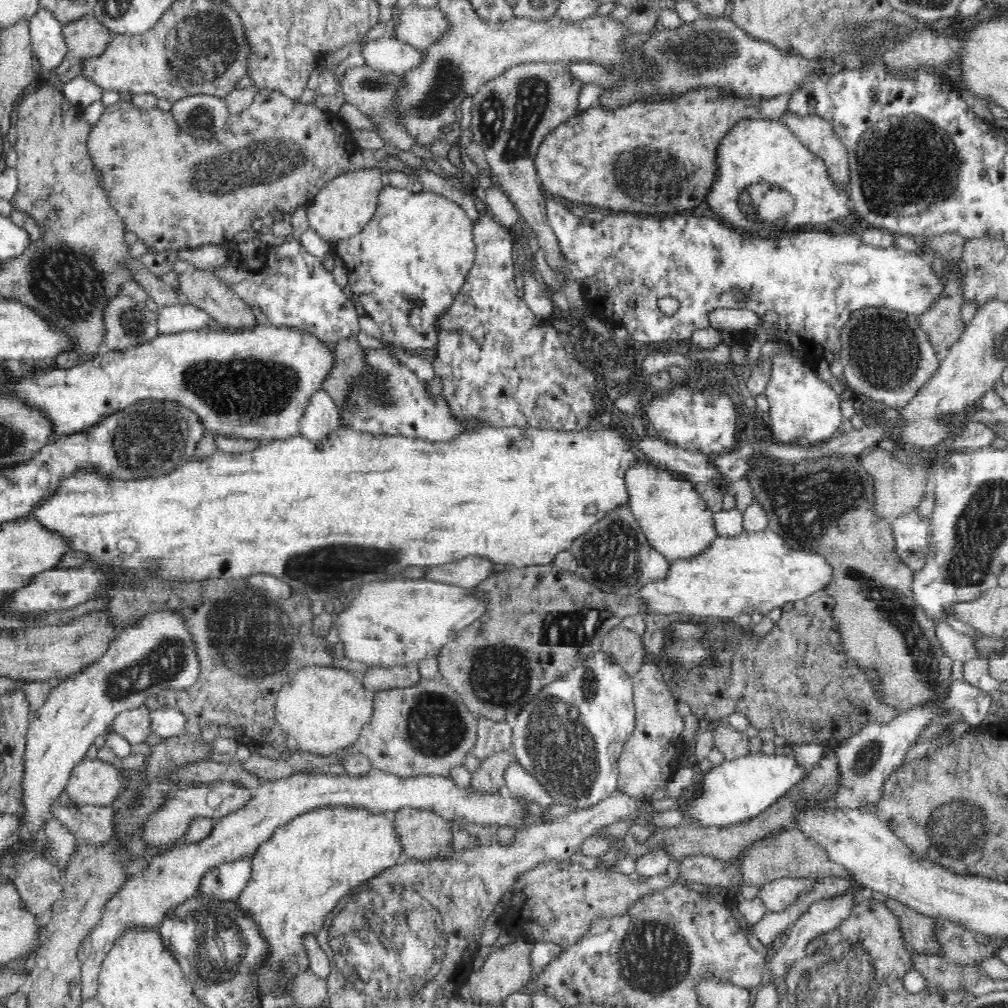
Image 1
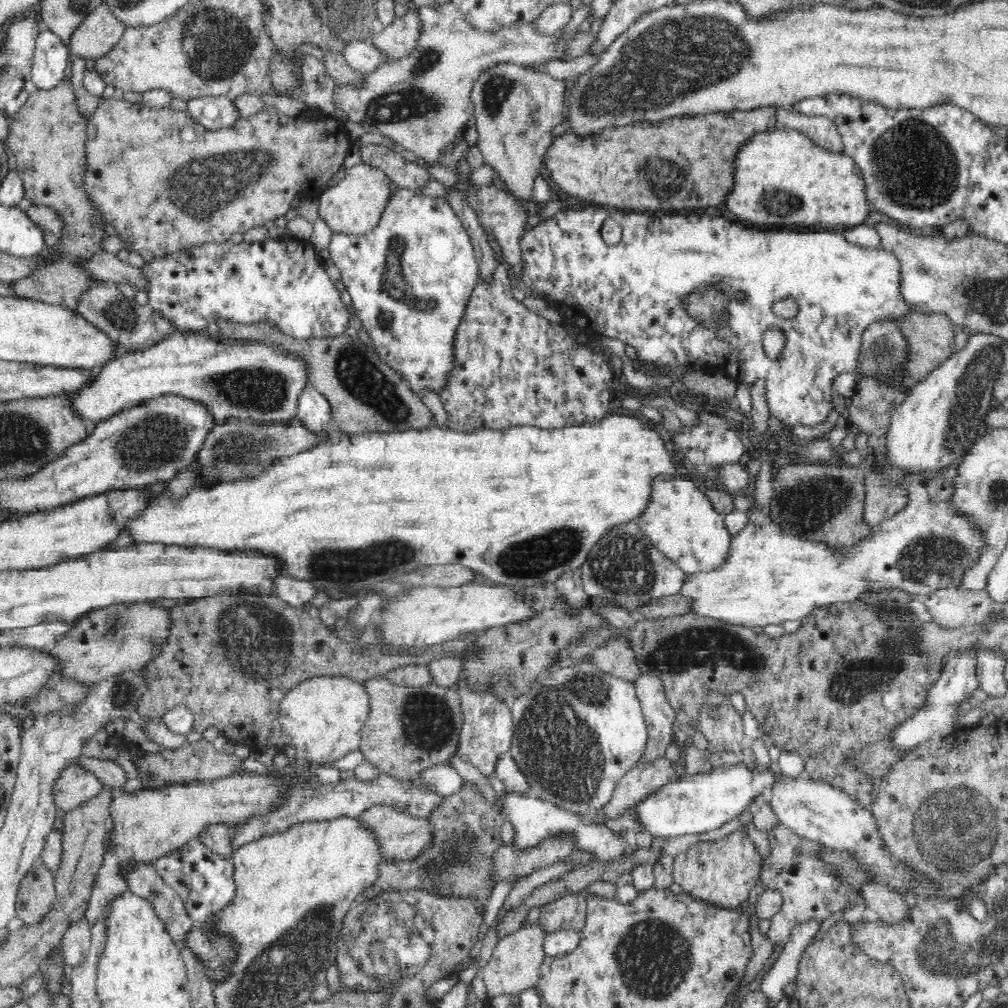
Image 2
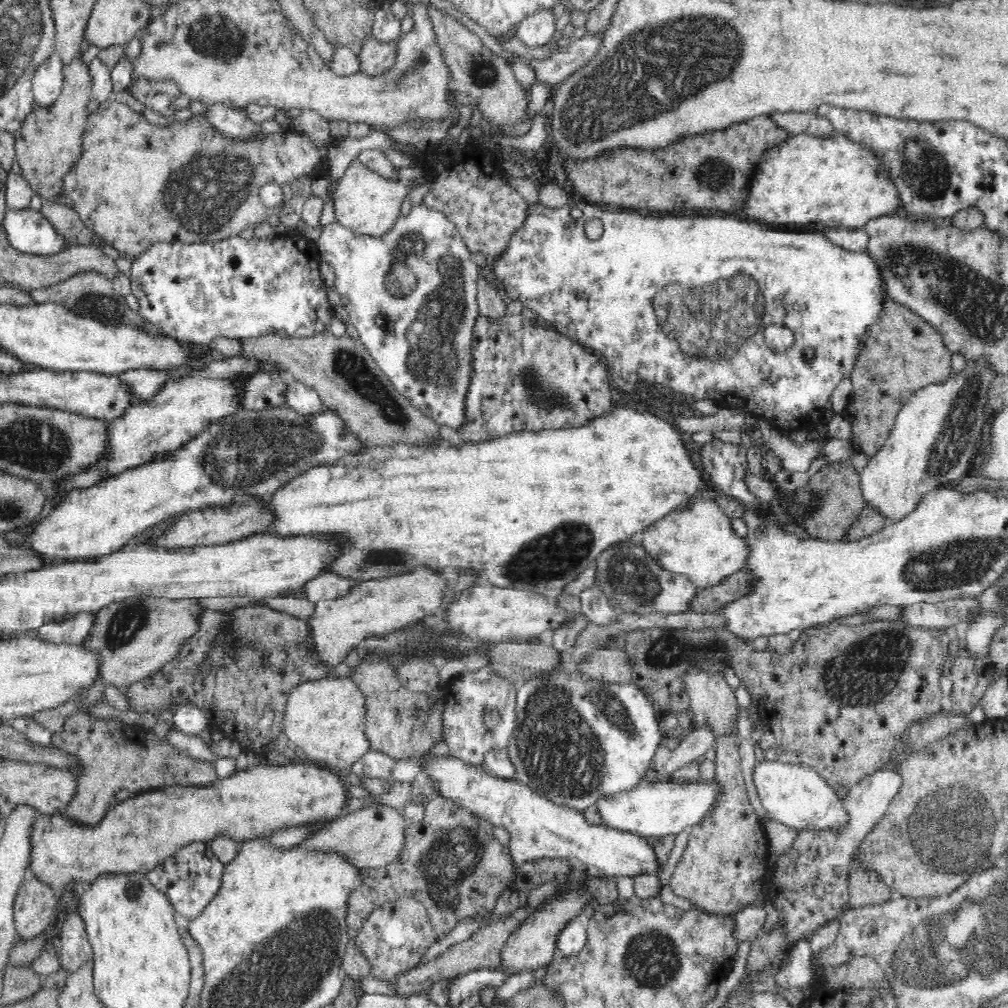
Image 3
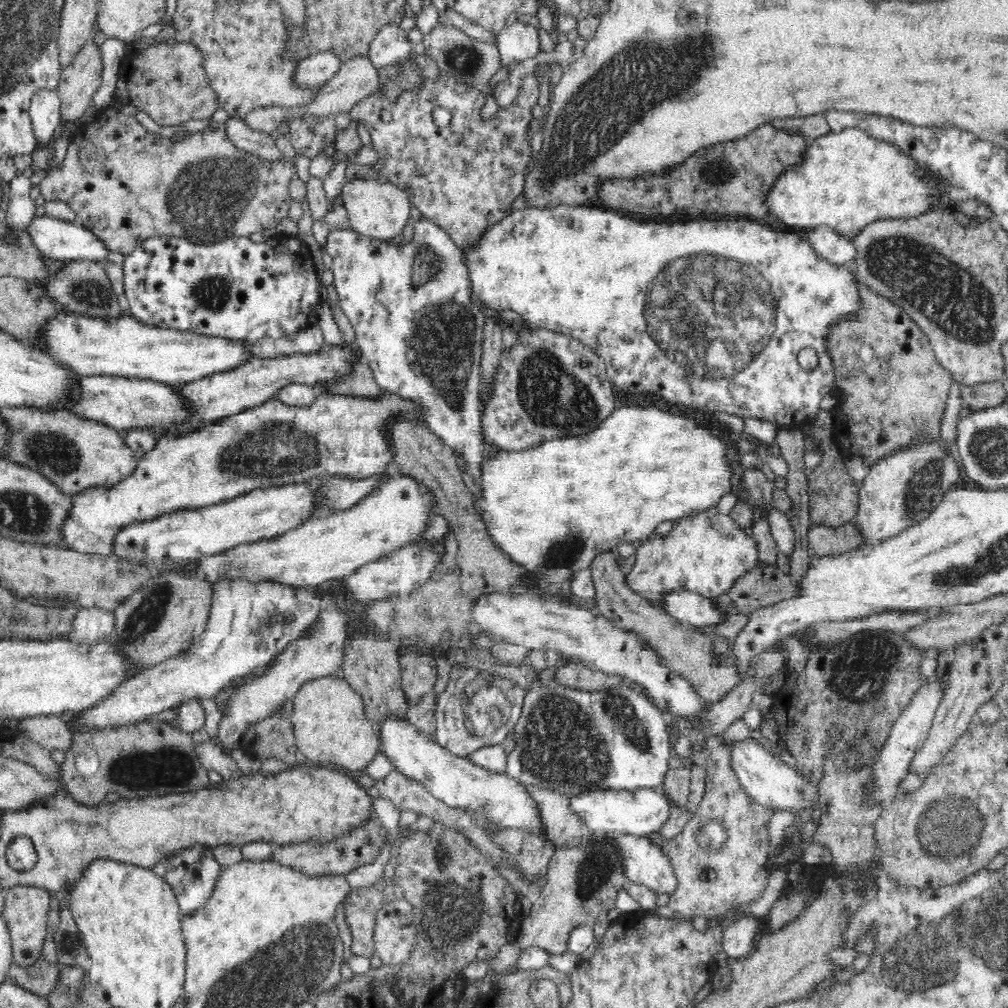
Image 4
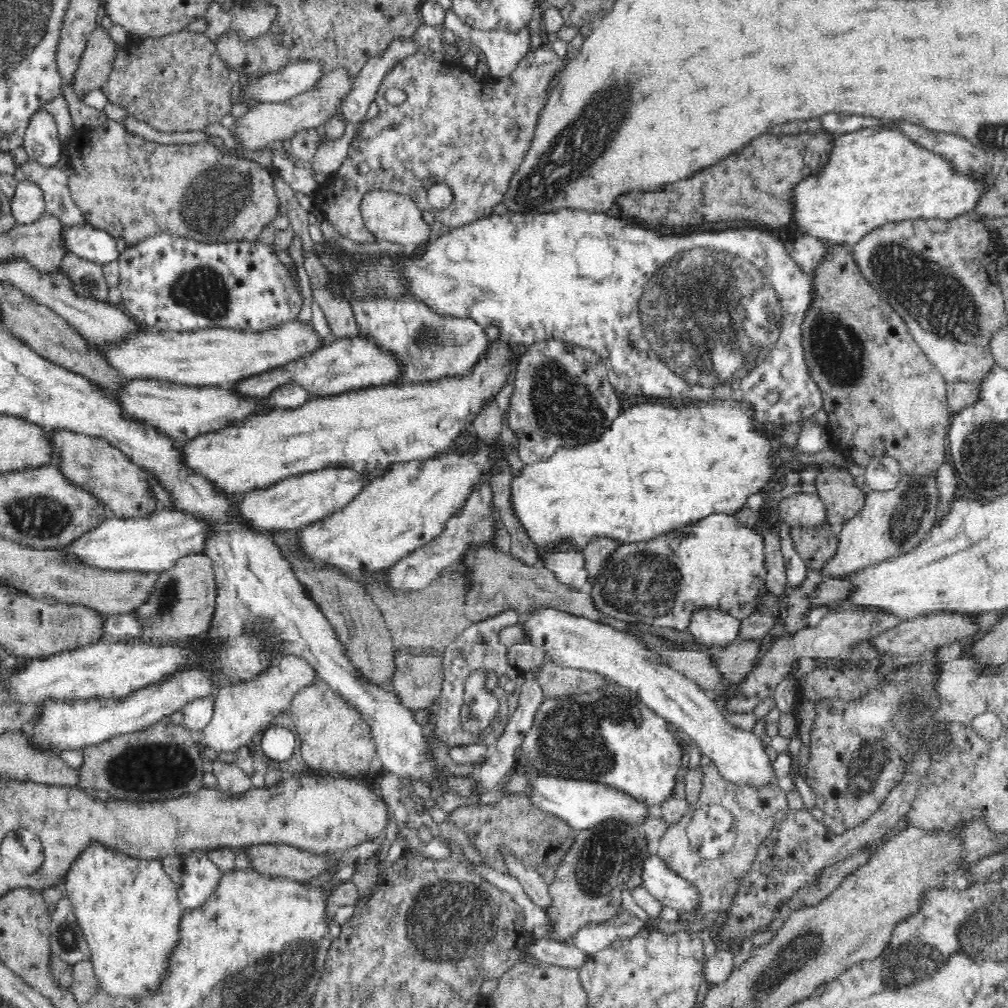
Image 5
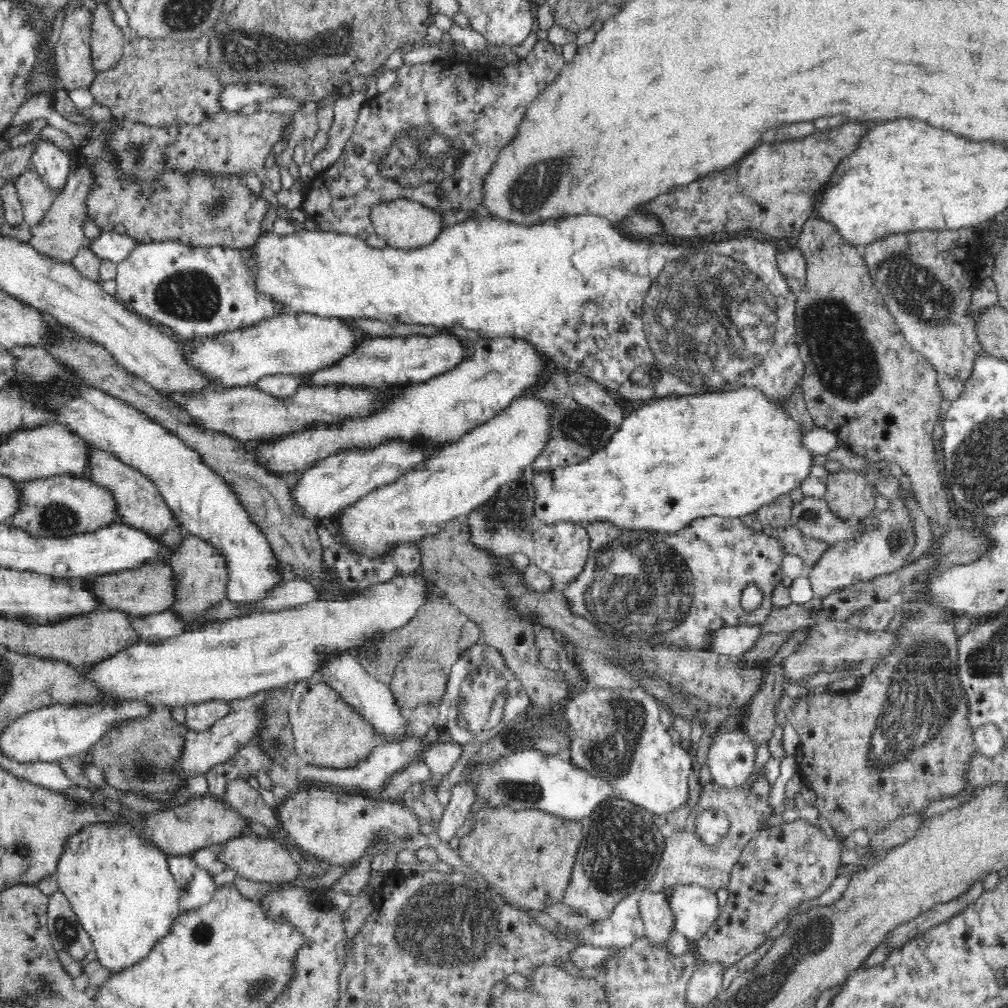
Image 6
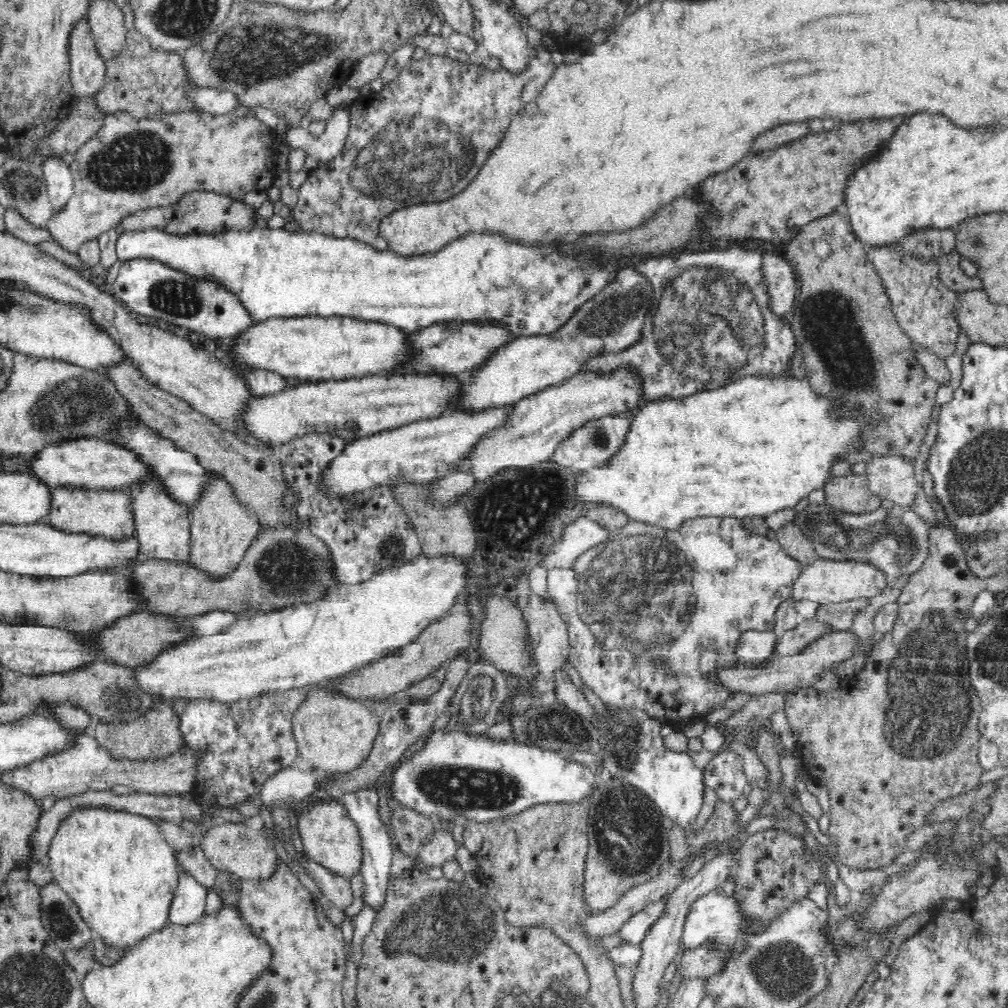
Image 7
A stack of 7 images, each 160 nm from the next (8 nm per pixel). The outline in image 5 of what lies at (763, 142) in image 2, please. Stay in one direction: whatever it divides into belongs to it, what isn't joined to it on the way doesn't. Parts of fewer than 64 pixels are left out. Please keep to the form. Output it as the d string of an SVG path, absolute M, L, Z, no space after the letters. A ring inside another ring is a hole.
M878 126L866 129L855 130L846 134L832 136L830 154L828 154L828 162L825 161L824 166L810 176L804 177L800 182L797 182L792 187L792 221L800 228L805 235L810 235L822 238L832 246L840 246L847 243L853 247L862 240L864 234L872 232L873 229L884 226L886 223L900 222L904 220L940 218L941 220L952 220L956 216L969 216L974 205L978 202L980 193L987 189L989 185L984 185L984 181L971 180L968 176L962 175L960 172L953 169L951 163L944 160L941 156L934 154L918 146L912 144L909 140L895 127Z

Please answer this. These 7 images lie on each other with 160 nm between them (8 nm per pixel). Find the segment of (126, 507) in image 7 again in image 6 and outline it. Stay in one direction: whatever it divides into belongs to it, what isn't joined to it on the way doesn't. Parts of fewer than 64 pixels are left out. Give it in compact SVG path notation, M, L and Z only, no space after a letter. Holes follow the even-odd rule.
M66 473L22 481L17 484L17 492L19 492L17 507L13 515L4 522L4 525L7 525L11 530L27 532L30 536L41 539L74 536L94 532L105 525L109 525L112 521L118 520L112 495L106 489L93 484L86 476L73 476Z

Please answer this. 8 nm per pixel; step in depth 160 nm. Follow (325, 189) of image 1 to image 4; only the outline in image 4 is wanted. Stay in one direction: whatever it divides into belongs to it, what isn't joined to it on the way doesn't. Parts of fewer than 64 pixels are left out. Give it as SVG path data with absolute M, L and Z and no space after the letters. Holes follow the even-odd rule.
M356 177L342 187L342 205L352 229L369 239L388 240L403 234L410 216L412 199L404 189L390 181Z

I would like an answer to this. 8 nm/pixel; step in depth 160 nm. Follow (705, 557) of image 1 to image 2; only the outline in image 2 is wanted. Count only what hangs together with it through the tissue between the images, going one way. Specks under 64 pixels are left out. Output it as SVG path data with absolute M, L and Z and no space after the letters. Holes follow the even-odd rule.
M910 476L908 482L905 482L905 485L909 487L909 500L908 504L906 504L906 508L892 517L885 518L880 525L874 528L870 539L864 540L858 547L853 547L851 552L844 552L843 555L840 555L839 552L833 552L831 548L824 543L810 543L809 541L800 540L795 536L786 534L778 524L772 522L772 518L769 515L769 507L766 507L760 512L752 510L749 513L750 519L748 524L729 540L730 544L728 545L728 552L724 562L720 564L719 567L708 572L685 574L683 583L680 585L679 591L676 594L687 599L691 612L699 614L700 616L723 620L733 625L744 625L753 628L756 626L780 625L781 622L786 619L798 621L801 619L801 616L806 616L814 607L821 607L831 602L838 601L854 602L854 600L860 596L860 593L864 591L879 591L880 588L900 587L916 597L925 599L934 594L936 590L940 590L940 588L952 589L952 584L956 584L959 581L957 577L961 575L963 568L968 566L969 562L973 560L973 557L977 556L977 549L980 548L980 544L983 544L983 542L981 542L981 538L977 536L975 528L973 528L967 520L953 514L953 511L949 510L947 502L928 501L928 493L926 493L926 490L924 490L922 486L918 486L918 480L916 480L916 478L911 478Z

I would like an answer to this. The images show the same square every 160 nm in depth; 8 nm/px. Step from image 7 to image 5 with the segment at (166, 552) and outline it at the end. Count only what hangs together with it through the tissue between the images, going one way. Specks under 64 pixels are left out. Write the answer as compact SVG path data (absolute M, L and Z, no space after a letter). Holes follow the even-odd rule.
M53 428L45 431L44 435L47 435L47 442L51 446L52 460L49 466L56 467L69 483L95 496L100 504L107 507L110 515L136 518L148 516L156 510L144 468L134 463L108 439L67 428Z

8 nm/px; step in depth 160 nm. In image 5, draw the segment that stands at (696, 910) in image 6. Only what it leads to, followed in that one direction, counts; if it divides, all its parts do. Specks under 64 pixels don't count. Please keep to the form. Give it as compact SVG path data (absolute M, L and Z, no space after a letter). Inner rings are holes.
M655 848L645 852L641 863L641 885L663 906L680 911L696 908L697 890L684 877L676 874L658 855Z

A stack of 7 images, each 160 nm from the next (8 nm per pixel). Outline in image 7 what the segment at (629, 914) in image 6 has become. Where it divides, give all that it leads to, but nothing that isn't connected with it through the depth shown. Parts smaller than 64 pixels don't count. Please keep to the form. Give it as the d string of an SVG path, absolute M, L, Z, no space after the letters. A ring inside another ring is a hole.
M662 898L662 900L658 900L658 902L647 904L642 907L642 910L632 914L632 916L627 921L624 921L621 927L615 932L616 936L618 936L624 944L639 946L646 931L650 928L650 925L663 911L664 901L665 898Z

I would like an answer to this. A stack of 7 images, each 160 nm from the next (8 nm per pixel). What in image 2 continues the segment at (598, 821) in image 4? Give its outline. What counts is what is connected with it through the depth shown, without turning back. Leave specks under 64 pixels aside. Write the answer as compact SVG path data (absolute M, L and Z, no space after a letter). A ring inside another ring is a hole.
M741 760L734 765L726 766L723 764L722 767L715 770L705 769L703 774L694 773L694 776L690 776L688 782L680 782L677 778L674 778L672 782L664 784L656 794L646 796L646 800L640 802L634 808L634 814L637 815L638 820L641 822L643 830L655 837L665 838L684 836L686 834L704 834L711 830L718 830L724 824L732 822L734 818L738 819L742 812L746 812L752 806L752 802L756 802L756 798L760 798L760 796L769 797L774 784L779 780L779 775L770 769L770 767L766 766L748 766Z

